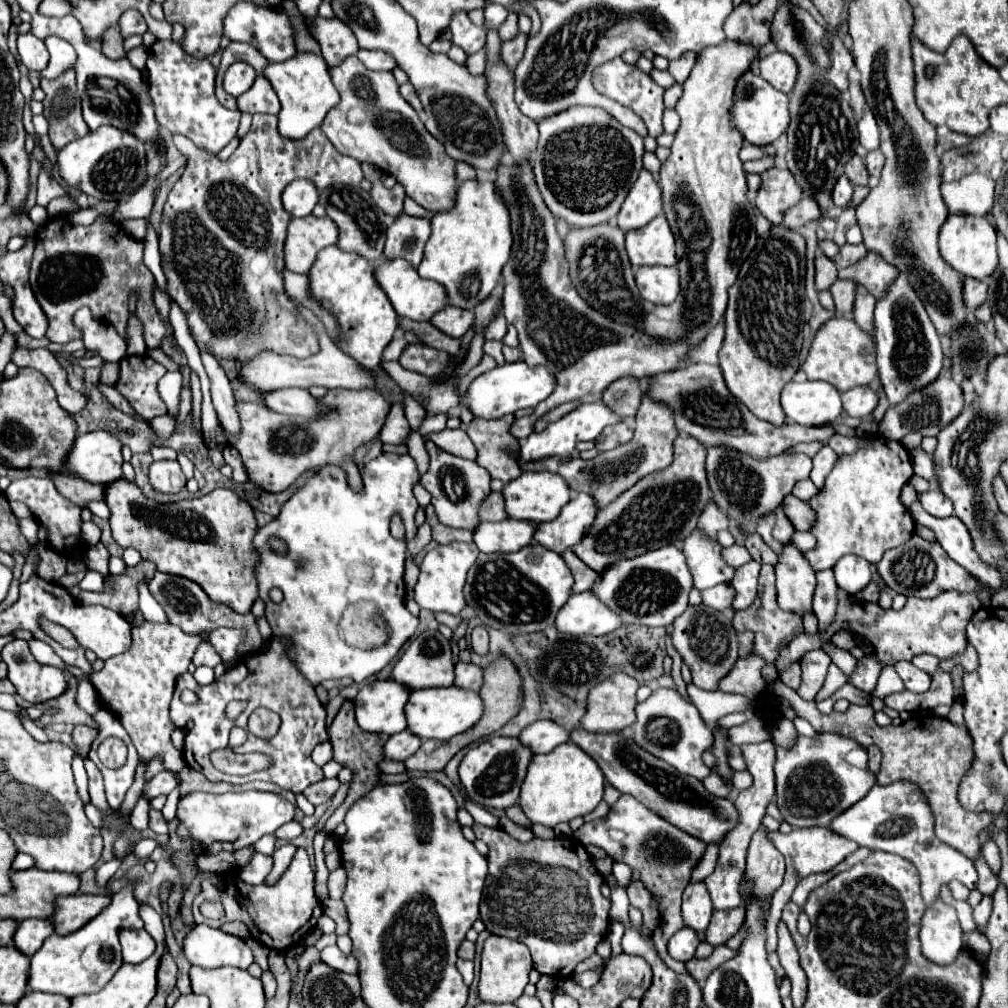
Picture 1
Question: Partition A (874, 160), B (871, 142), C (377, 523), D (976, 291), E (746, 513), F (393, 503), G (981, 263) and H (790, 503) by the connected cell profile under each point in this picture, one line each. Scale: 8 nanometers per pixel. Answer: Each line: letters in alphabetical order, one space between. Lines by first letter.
A
B
C F
D
E
G
H

